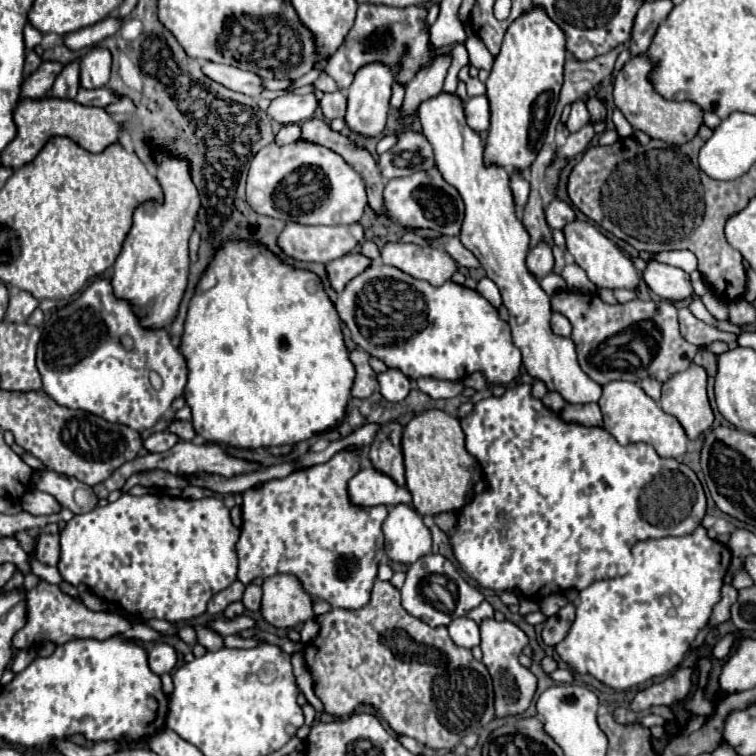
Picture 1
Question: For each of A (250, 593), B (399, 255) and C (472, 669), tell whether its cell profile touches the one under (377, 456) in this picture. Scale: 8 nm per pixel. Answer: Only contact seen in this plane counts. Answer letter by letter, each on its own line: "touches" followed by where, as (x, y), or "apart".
A: apart
B: apart
C: apart

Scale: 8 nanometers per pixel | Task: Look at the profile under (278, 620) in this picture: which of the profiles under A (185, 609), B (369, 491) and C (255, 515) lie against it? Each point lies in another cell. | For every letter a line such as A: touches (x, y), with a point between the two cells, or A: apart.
A: apart
B: apart
C: touches (297, 582)

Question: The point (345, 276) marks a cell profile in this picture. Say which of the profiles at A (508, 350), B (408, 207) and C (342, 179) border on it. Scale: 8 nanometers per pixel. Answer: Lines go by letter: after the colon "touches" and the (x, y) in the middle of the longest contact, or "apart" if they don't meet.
A: touches (355, 276)
B: apart
C: apart

